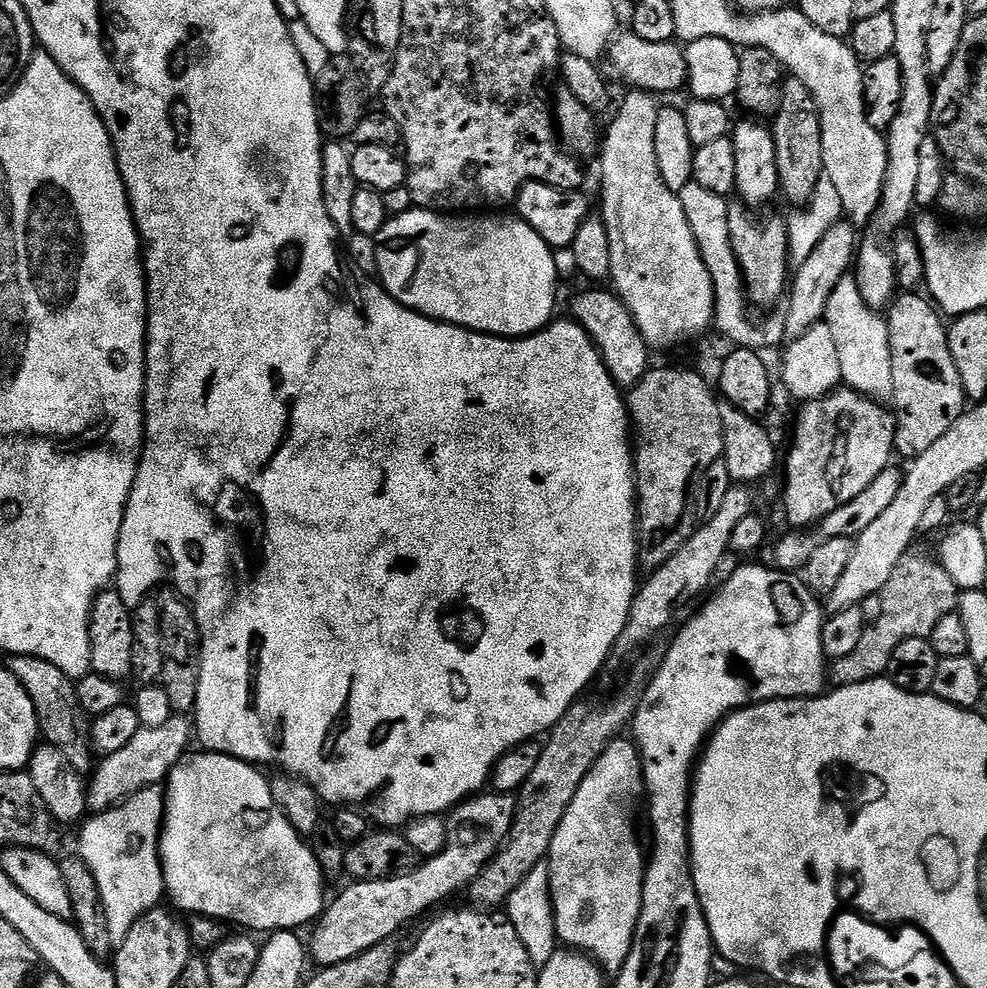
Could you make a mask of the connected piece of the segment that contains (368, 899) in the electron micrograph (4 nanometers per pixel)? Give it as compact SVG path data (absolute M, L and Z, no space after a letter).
M491 790L481 791L475 796L470 796L452 809L446 820L446 839L444 849L437 856L427 857L416 865L411 872L402 872L398 876L388 876L384 880L358 880L349 883L349 888L344 888L336 896L336 901L329 903L315 921L310 940L310 956L317 960L320 968L329 968L335 964L346 962L350 958L359 956L360 953L378 946L383 940L393 939L396 931L407 920L414 920L422 915L427 908L440 904L443 900L451 898L455 892L460 892L469 887L473 880L482 874L496 853L508 839L512 823L516 817L518 800L515 795L501 794Z

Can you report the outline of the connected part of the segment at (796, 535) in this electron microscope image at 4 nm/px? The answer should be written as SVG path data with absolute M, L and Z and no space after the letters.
M896 466L884 468L882 474L878 474L878 478L874 478L874 482L870 482L870 486L866 486L866 490L862 490L862 494L858 494L858 498L838 506L838 510L826 514L826 518L819 524L812 525L810 530L788 530L788 533L776 545L774 545L775 543L771 545L771 548L773 547L771 567L779 568L782 572L796 574L810 562L814 550L818 550L818 546L830 542L830 538L855 540L862 534L862 530L867 530L894 503L894 498L898 498L898 490L902 486L904 478L905 473L901 469L899 472Z

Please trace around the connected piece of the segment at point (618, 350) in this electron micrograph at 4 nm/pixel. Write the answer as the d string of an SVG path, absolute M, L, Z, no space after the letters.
M596 286L593 292L580 292L572 300L571 319L586 330L586 334L596 344L596 349L600 351L600 357L604 359L604 365L616 387L621 390L627 390L634 387L636 383L648 372L650 361L650 349L630 310L615 291L607 290L603 292L603 287Z

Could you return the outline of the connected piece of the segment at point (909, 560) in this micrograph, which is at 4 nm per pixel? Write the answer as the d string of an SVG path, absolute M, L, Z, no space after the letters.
M912 550L902 558L902 562L898 562L898 566L894 566L894 574L890 574L890 582L886 582L886 586L880 591L878 603L880 613L873 624L871 621L865 627L858 647L846 654L846 658L831 661L830 680L837 688L875 680L887 673L894 650L898 650L898 646L902 646L906 638L929 639L934 626L938 626L938 621L946 618L946 614L957 611L958 589L954 578L950 578L939 559L932 557L931 560Z

